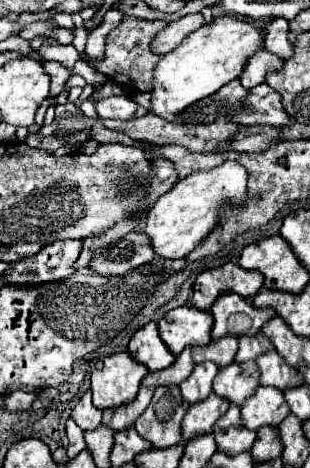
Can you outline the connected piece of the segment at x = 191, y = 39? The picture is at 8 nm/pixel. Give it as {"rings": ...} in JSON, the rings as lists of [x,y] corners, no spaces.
{"rings":[[[215,17],[211,23],[189,33],[175,51],[161,57],[153,75],[151,111],[167,121],[175,121],[179,111],[203,97],[209,97],[225,83],[239,77],[247,65],[247,59],[261,49],[265,49],[265,33],[261,29],[239,17]]]}

